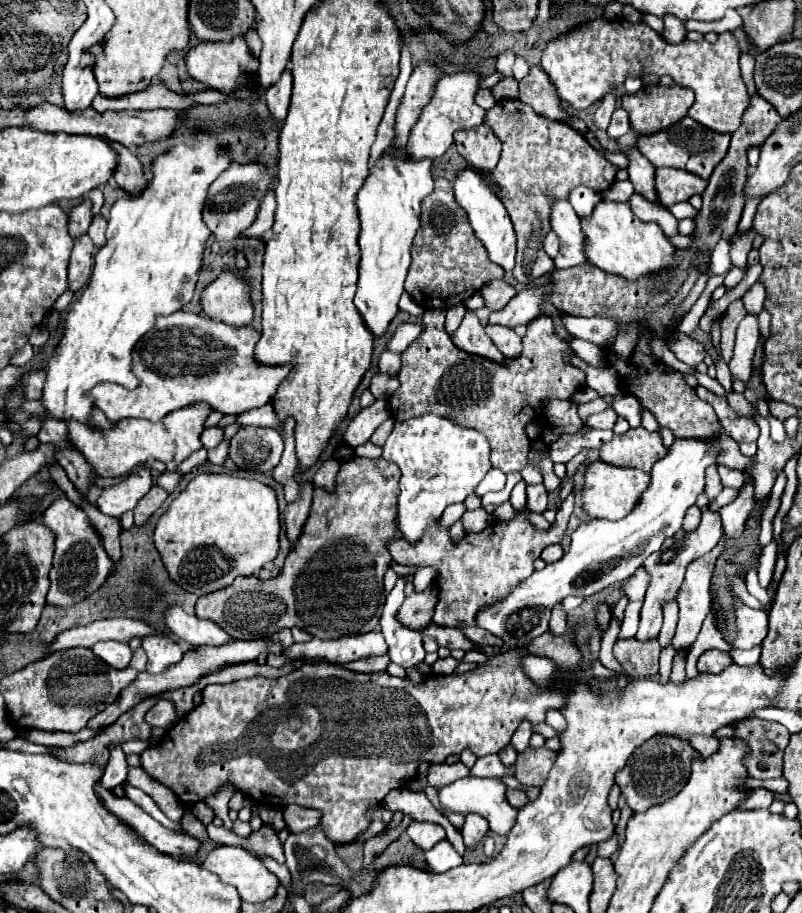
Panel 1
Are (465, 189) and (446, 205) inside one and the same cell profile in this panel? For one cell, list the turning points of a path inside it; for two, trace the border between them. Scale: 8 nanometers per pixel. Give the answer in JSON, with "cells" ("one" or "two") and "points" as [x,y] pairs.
{"cells":"two","points":[[452,182],[456,201],[467,213],[471,230],[479,239],[479,242],[483,243],[490,261],[499,265]]}

